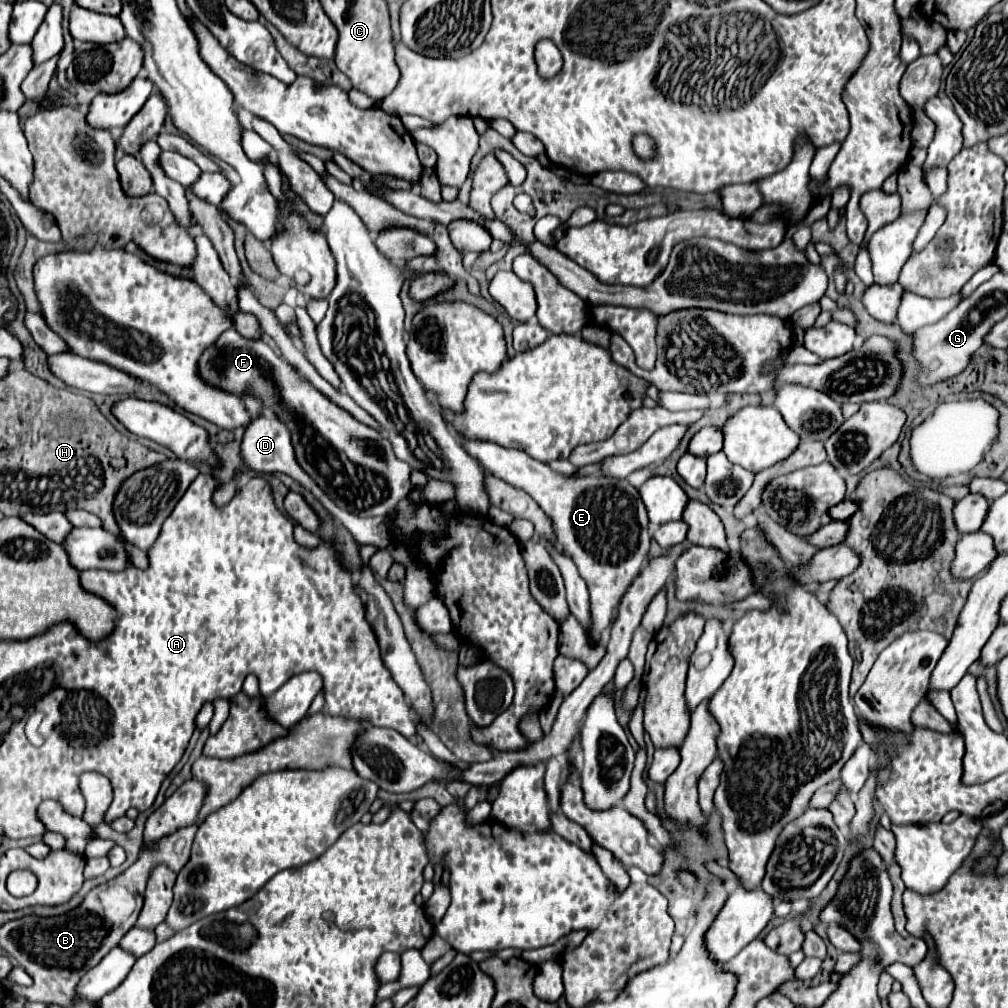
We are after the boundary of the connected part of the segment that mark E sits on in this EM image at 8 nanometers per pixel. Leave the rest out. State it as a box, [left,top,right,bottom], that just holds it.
[458,440,652,646]

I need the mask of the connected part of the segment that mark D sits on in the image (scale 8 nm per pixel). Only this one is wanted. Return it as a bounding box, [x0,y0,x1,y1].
[242,414,318,492]

